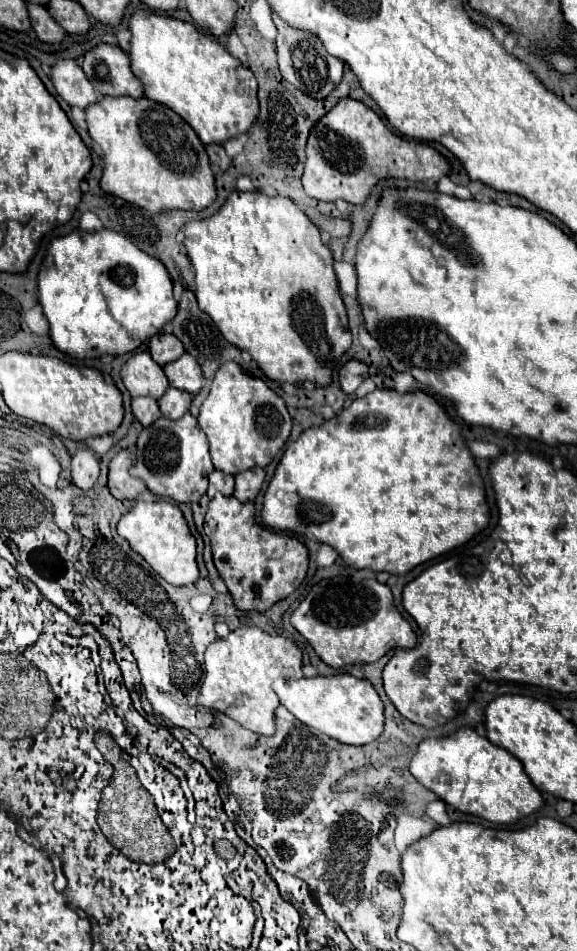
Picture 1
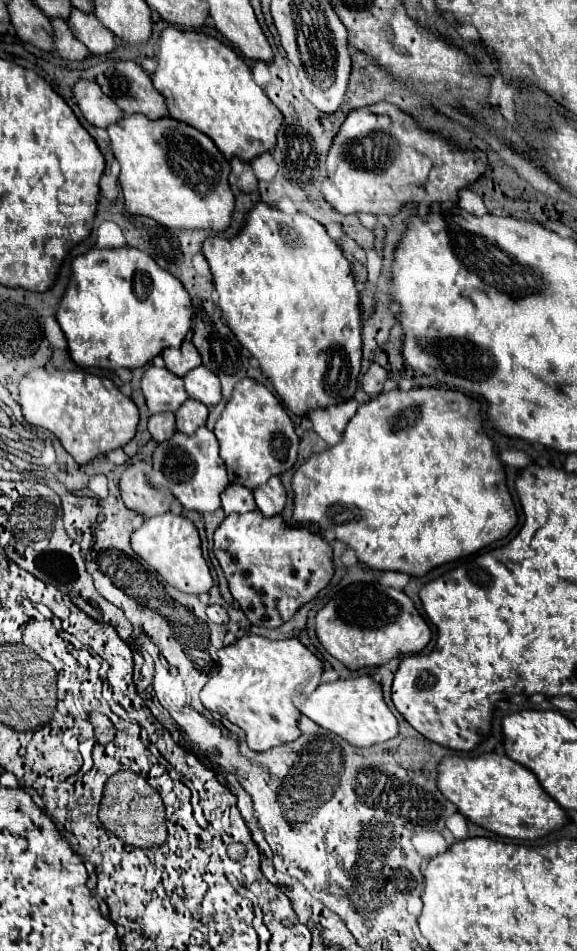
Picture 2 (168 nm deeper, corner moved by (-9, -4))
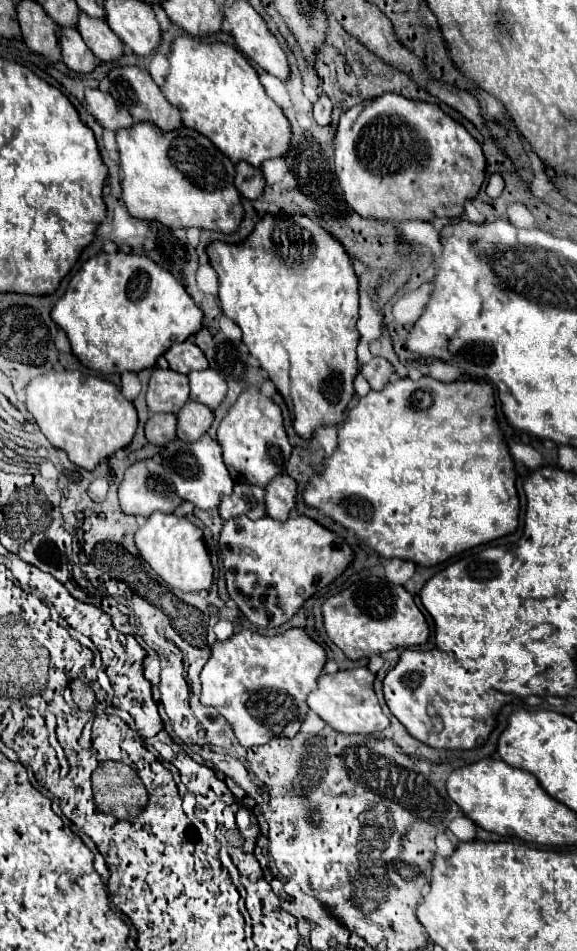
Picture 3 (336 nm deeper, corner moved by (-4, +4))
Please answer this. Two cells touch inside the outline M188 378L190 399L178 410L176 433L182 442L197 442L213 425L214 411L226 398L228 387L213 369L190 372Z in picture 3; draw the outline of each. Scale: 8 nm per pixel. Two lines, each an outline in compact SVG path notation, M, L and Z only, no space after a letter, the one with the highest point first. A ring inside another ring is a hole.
M213 369L193 371L188 375L190 384L190 400L204 404L211 411L222 404L228 391L223 376Z
M189 399L186 405L178 410L176 418L177 439L182 442L197 442L213 425L214 411Z

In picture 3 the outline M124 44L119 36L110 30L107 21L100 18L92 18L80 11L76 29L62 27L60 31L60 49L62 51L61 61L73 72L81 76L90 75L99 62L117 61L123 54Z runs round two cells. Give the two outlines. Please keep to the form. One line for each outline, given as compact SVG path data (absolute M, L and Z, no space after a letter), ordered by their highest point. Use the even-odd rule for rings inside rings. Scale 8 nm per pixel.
M80 11L76 29L99 62L117 61L125 53L123 42L104 19L92 18Z
M62 27L60 31L61 61L81 76L90 75L99 61L83 41L77 29Z

